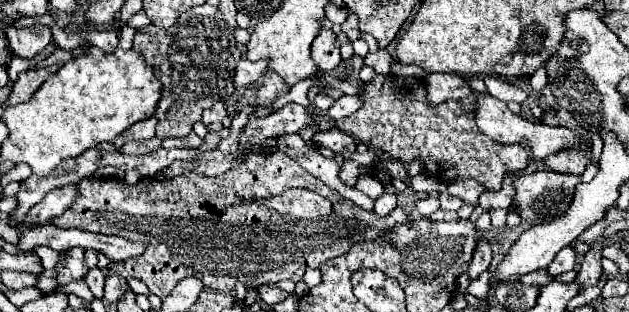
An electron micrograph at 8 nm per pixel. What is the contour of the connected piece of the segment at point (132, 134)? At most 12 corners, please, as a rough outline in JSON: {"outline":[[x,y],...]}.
{"outline":[[155,118],[133,124],[111,144],[119,150],[129,140],[155,138]]}

